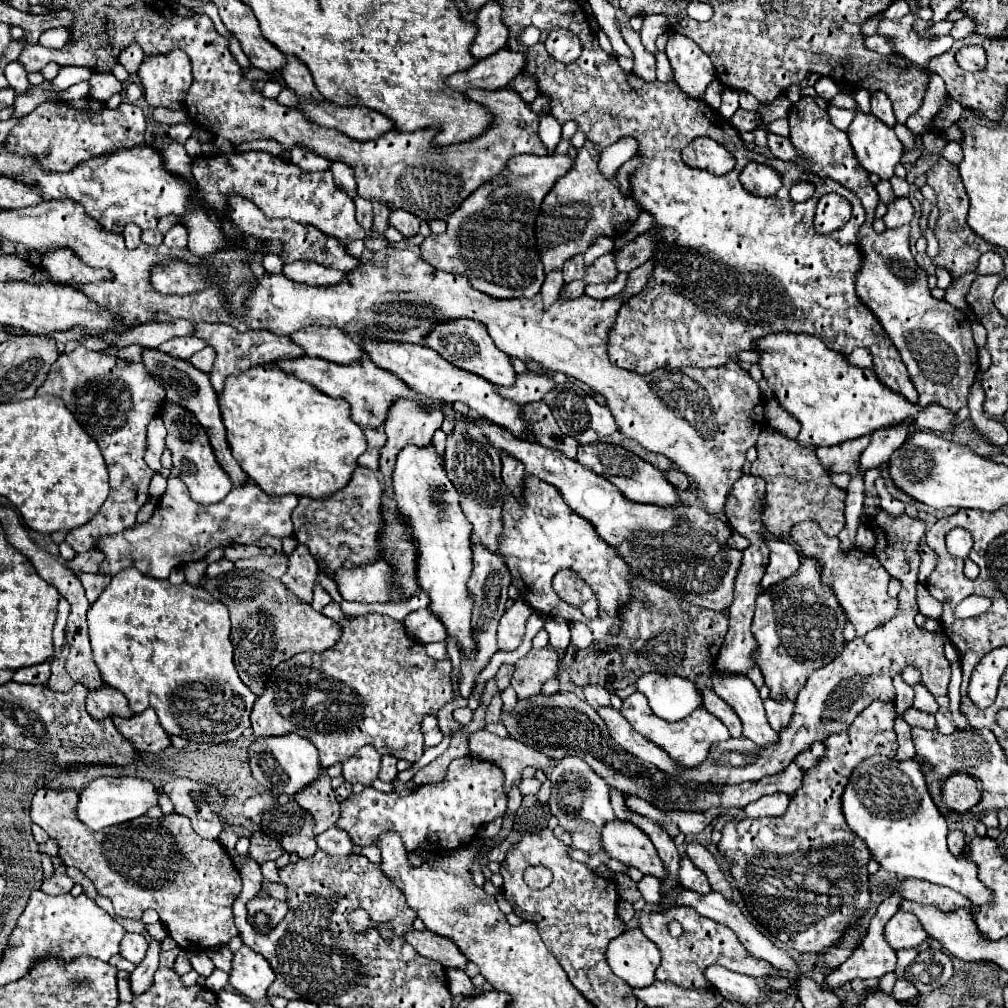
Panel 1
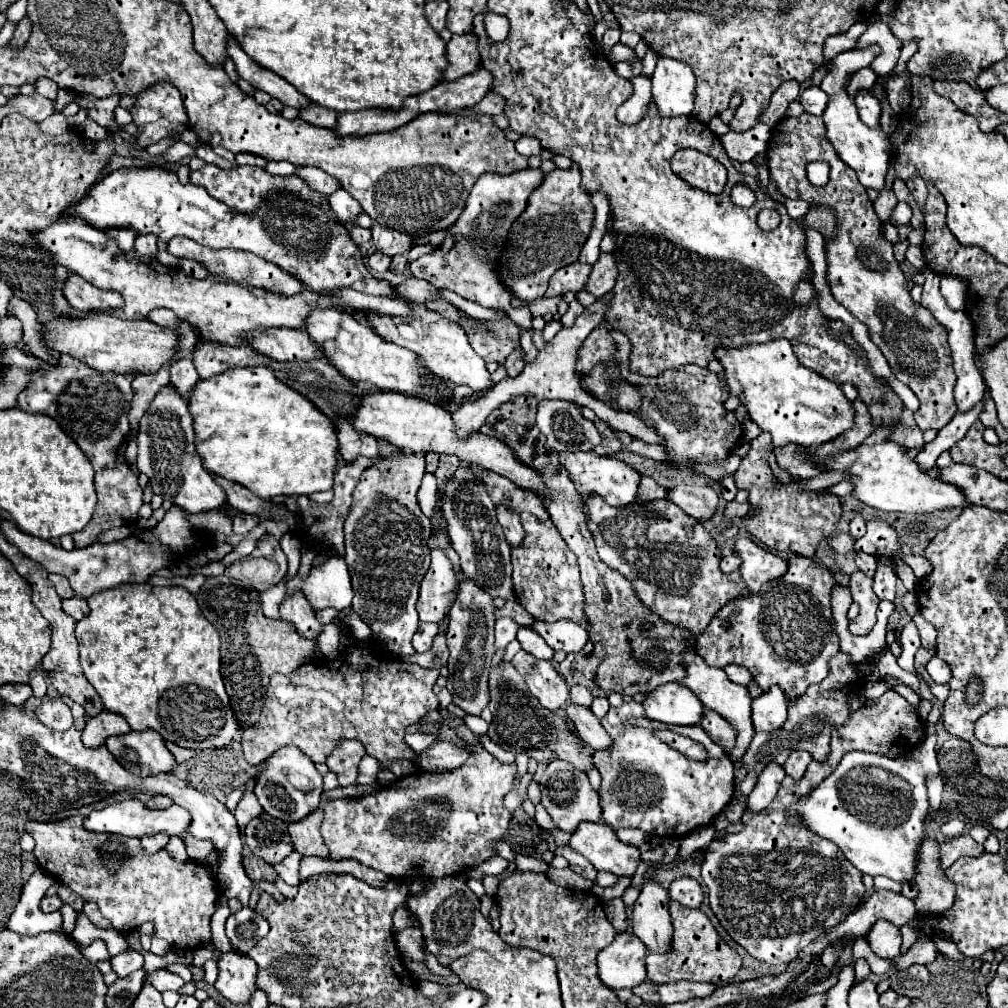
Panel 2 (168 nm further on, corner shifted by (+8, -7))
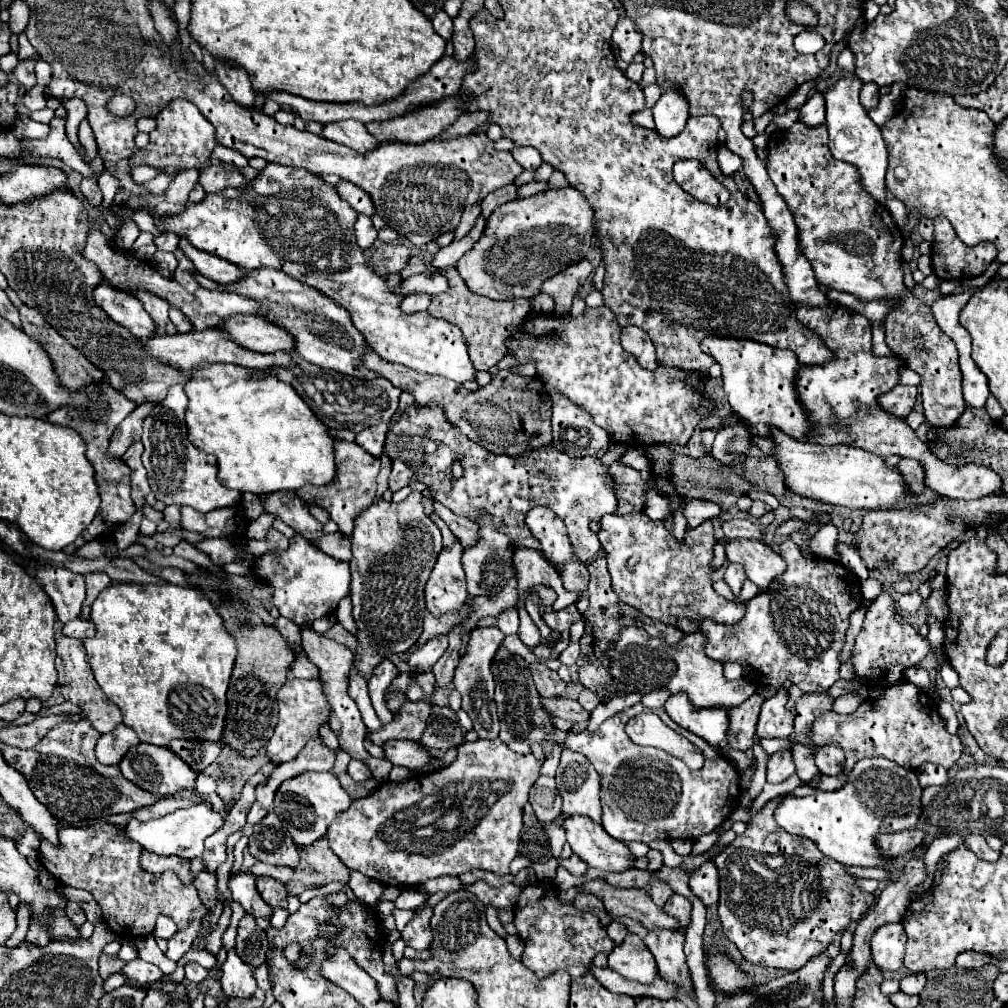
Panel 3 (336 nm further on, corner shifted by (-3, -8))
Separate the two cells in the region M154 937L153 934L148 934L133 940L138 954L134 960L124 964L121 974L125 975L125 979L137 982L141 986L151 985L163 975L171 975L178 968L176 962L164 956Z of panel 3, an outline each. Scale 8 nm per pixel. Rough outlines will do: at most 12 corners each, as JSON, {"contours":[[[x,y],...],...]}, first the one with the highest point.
{"contours":[[[153,934],[132,943],[137,957],[171,975],[178,964],[164,956]],[[139,957],[124,964],[121,974],[141,986],[160,980],[158,966]]]}

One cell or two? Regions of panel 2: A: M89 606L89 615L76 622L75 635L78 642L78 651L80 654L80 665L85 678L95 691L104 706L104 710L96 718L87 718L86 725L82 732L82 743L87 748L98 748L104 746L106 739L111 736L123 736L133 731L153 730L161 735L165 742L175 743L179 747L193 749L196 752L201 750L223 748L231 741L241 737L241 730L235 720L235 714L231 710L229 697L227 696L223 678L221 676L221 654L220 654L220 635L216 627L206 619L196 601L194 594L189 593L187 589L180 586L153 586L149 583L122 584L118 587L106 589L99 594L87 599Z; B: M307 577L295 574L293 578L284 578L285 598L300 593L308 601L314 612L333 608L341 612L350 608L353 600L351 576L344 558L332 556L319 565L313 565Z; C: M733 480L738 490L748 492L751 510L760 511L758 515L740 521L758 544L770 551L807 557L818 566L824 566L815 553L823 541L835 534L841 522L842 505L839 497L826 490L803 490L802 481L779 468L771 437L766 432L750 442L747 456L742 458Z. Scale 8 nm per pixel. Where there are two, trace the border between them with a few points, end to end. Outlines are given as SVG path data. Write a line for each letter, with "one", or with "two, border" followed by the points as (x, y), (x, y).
A: two, border (104, 710), (115, 712), (121, 716), (131, 729)
B: one
C: one

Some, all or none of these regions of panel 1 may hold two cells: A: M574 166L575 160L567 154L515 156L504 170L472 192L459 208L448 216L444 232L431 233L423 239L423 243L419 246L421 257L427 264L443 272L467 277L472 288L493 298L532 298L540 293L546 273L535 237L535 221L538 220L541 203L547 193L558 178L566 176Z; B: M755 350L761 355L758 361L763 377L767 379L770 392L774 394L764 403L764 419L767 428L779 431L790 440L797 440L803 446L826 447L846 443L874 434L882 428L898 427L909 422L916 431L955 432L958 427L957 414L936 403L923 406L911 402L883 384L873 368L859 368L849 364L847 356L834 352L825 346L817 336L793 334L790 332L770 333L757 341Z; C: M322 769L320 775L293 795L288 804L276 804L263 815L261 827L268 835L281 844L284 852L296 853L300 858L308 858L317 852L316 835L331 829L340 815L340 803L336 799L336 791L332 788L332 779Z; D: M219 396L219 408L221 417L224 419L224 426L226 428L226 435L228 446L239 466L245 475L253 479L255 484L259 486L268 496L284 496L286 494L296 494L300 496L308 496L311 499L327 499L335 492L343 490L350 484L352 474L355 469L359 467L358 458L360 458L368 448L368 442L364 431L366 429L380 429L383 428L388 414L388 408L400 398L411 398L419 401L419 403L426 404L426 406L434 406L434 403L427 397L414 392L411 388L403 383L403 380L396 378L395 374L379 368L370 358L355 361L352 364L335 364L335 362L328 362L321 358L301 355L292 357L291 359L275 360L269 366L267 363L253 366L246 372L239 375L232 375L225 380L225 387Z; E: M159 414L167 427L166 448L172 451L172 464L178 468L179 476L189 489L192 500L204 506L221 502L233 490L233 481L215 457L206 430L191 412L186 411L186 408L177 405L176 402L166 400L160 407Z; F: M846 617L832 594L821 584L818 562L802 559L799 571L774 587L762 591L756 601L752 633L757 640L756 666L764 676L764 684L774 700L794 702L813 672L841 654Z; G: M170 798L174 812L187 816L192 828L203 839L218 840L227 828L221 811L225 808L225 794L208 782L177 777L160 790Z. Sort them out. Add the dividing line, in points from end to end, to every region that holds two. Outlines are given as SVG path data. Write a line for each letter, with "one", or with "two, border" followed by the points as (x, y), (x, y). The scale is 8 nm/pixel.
A: one
B: two, border (774, 396), (780, 405), (799, 422), (797, 439)
C: two, border (292, 799), (311, 815), (314, 820), (313, 831), (316, 834)
D: two, border (271, 366), (309, 381), (330, 397), (345, 399), (349, 404), (350, 417), (365, 429)
E: one
F: one
G: one

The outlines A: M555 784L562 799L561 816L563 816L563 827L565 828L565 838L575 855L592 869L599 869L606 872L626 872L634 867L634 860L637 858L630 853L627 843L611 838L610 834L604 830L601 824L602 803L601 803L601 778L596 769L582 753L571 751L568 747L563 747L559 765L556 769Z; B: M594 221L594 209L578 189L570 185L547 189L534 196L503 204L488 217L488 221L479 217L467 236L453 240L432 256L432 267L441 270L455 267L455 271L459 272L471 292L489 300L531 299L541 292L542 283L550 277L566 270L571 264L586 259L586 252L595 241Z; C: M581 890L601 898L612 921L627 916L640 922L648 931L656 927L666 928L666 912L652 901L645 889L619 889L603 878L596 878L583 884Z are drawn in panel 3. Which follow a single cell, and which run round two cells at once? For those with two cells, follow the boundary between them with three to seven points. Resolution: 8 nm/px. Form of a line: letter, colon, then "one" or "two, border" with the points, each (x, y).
A: two, border (564, 818), (574, 814), (586, 815), (600, 823)
B: two, border (487, 221), (481, 236), (455, 262), (455, 266)
C: one

